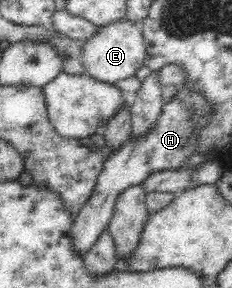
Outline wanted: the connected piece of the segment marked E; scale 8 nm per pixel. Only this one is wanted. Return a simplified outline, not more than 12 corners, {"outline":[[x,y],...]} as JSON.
{"outline":[[128,16],[82,42],[86,75],[112,84],[134,75],[146,47]]}

